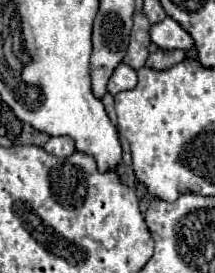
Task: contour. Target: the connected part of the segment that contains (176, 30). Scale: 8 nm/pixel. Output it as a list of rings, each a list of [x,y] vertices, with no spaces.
[[[165,17],[161,23],[151,27],[151,41],[161,49],[181,49],[185,53],[191,53],[195,49],[189,33],[171,17]]]

